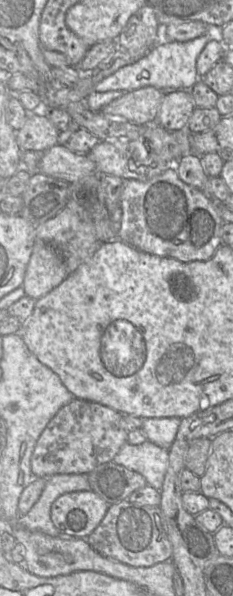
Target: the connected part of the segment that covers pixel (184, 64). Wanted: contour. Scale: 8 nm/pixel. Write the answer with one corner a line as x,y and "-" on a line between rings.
209,28
204,35
187,42
161,40
138,61
120,68
97,83
94,86
94,91
130,92
147,86
162,91
190,90
198,80
201,80
196,69
197,58
215,35
215,31

